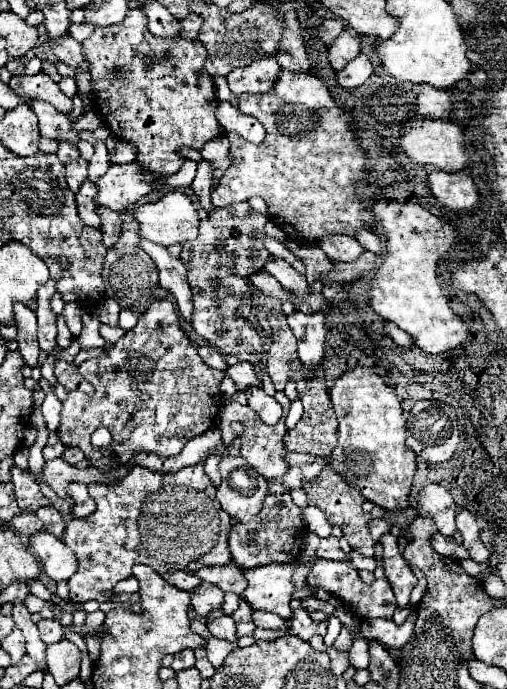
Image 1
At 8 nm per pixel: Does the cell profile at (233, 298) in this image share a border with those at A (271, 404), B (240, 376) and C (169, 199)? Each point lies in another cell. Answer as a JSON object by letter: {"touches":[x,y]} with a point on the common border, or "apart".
{"A":{"touches":[266,393]},"B":{"touches":[255,370]},"C":{"touches":[197,234]}}

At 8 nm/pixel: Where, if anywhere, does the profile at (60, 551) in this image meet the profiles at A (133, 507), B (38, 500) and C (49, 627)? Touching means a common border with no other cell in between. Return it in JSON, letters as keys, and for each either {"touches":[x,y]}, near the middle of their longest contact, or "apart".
{"A":{"touches":[75,556]},"B":"apart","C":"apart"}

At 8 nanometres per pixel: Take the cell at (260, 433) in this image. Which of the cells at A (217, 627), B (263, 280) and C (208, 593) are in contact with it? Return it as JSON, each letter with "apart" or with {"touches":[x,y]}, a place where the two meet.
{"A":"apart","B":"apart","C":"apart"}

